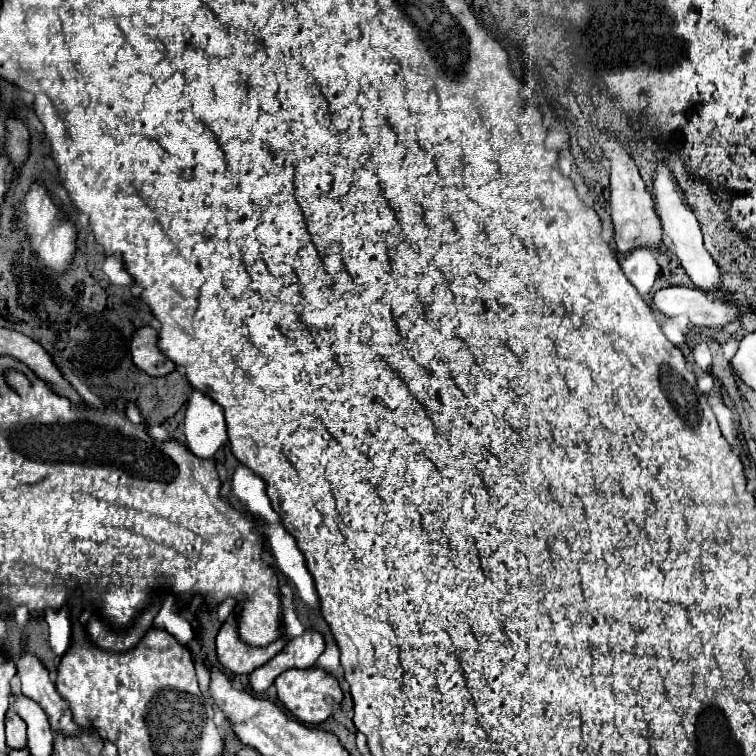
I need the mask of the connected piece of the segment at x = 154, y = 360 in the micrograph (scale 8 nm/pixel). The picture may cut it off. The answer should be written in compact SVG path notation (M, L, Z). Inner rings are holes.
M142 326L140 330L136 330L130 352L134 364L150 376L166 376L176 370L176 364L160 352L158 330L152 326Z

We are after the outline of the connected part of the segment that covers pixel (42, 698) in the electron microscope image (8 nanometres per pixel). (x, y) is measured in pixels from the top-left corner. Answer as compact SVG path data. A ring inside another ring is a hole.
M22 652L18 666L18 678L22 678L22 694L36 700L48 714L54 732L64 732L68 736L80 734L80 726L72 720L68 702L58 694L54 682L48 676L46 666L30 652Z

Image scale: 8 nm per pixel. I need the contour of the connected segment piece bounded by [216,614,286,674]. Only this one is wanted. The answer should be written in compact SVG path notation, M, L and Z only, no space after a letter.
M230 614L222 624L216 636L216 654L220 664L230 670L232 674L250 674L254 668L266 664L272 656L276 656L286 646L286 628L280 628L282 636L268 646L250 646L240 640L238 636L238 622L236 614Z

